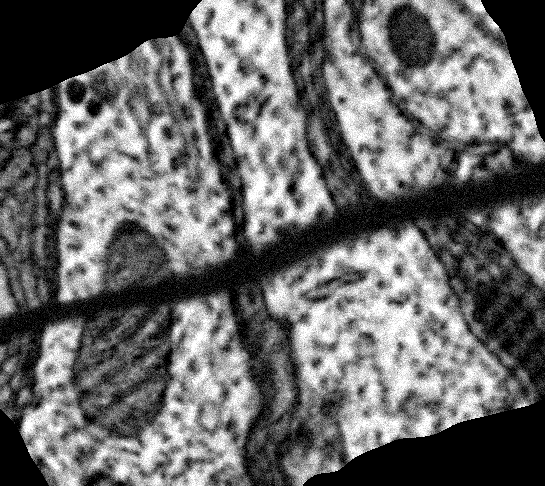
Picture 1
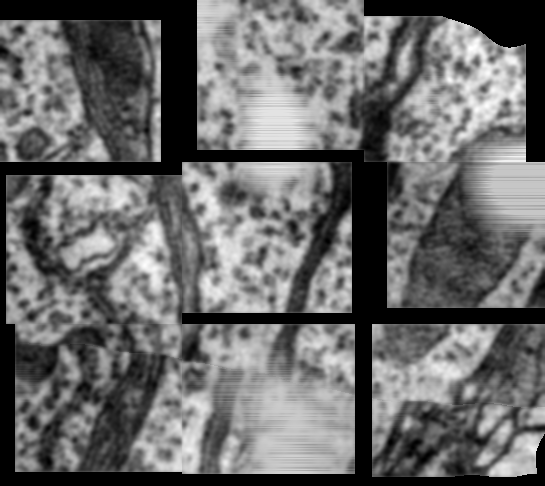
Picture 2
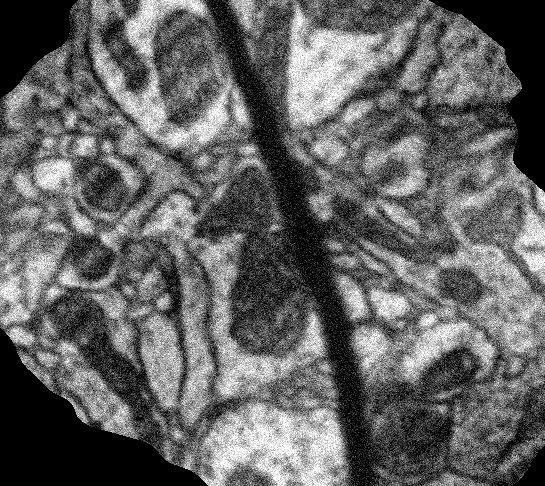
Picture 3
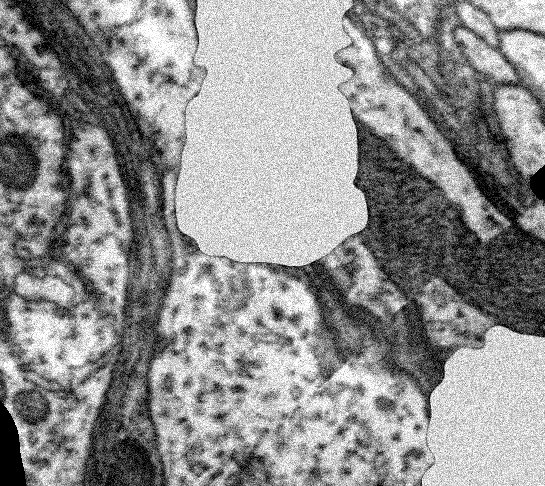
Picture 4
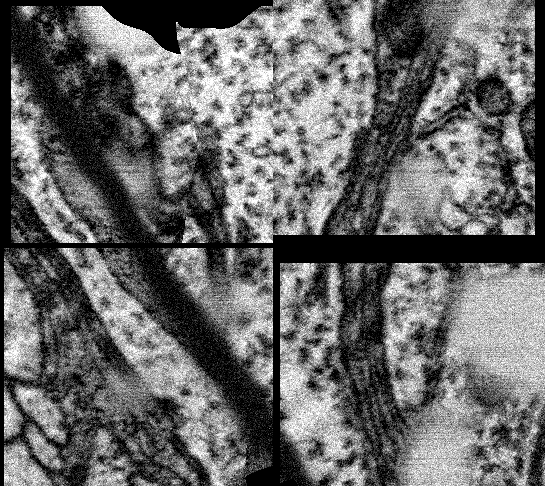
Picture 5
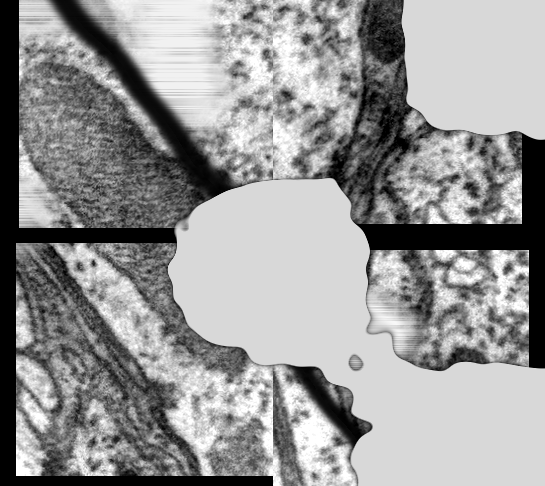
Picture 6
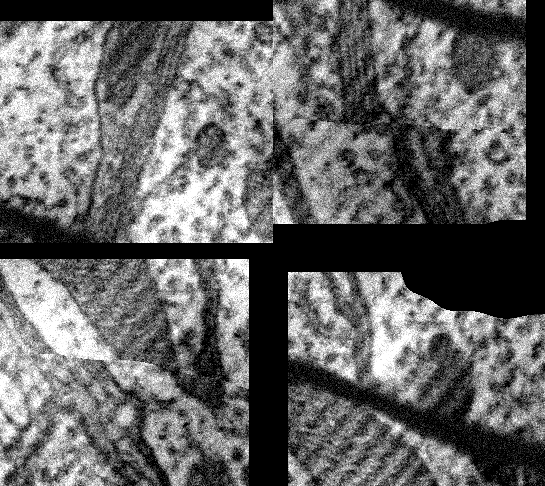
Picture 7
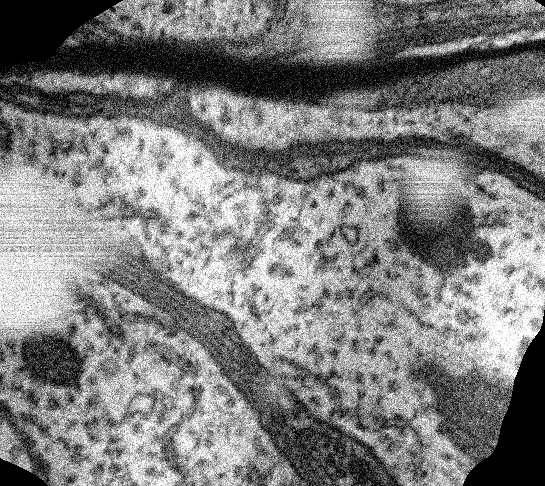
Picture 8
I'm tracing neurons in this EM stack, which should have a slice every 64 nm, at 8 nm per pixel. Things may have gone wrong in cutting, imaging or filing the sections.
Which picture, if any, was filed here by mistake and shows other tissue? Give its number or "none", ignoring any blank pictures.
3

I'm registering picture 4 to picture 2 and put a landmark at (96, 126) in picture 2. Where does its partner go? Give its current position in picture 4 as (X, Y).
(97, 413)

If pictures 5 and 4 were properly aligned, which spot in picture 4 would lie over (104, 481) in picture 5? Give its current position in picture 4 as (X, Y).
(425, 0)

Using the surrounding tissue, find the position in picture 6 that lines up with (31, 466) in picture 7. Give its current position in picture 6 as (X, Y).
(55, 444)

